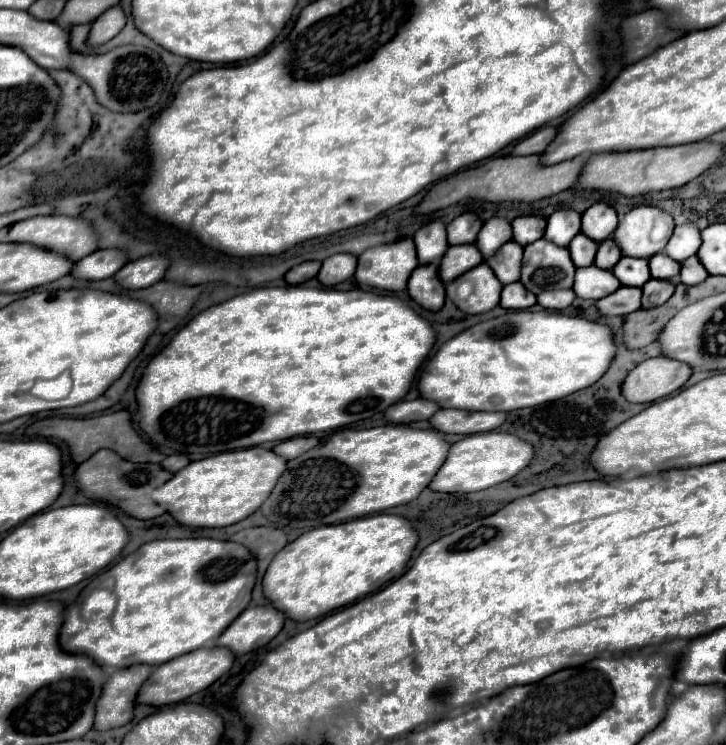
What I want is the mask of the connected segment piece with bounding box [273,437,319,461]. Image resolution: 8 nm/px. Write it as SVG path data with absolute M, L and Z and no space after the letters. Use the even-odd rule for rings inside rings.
M295 437L295 439L289 439L289 441L283 441L283 443L275 445L273 453L277 453L279 457L289 461L289 459L305 453L309 447L315 447L317 443L319 443L317 437Z

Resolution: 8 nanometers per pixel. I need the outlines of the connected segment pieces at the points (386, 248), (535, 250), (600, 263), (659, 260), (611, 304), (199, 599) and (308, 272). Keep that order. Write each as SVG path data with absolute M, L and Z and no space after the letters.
M411 239L367 249L357 257L355 279L361 285L383 291L403 291L407 279L417 267L417 251Z
M539 239L525 247L521 283L533 295L545 289L571 289L575 267L565 247Z
M613 237L605 239L605 241L599 245L597 255L595 255L597 267L601 267L601 269L613 269L619 259L621 259L621 251L619 251L617 243L613 241Z
M657 253L649 259L649 271L653 279L665 279L665 281L675 281L677 271L681 271L679 263L673 263L665 253Z
M619 287L613 295L607 295L605 299L599 299L595 303L595 309L603 317L615 317L615 315L629 315L641 307L641 289L637 287Z
M161 539L141 545L111 569L93 577L85 595L67 611L59 645L65 653L87 655L99 667L161 665L169 659L205 647L215 641L249 605L251 589L257 579L257 563L249 549L231 541L217 539Z
M307 261L307 263L301 263L301 265L293 267L293 269L285 275L285 281L287 281L289 285L301 285L301 283L309 281L311 277L315 277L317 271L319 271L319 267L321 267L319 261Z

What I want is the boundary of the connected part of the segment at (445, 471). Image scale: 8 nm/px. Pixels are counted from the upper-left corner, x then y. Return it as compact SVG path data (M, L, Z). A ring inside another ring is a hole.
M477 433L463 437L449 447L449 455L441 465L441 471L431 479L429 489L439 493L473 493L493 487L497 483L509 481L521 469L525 469L533 459L533 447L517 439L511 433Z

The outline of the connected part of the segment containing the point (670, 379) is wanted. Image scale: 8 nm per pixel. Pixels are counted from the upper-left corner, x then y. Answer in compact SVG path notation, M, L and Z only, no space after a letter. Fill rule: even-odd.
M647 359L643 363L639 363L623 381L621 385L621 395L629 401L629 403L651 403L657 401L661 397L667 397L671 393L675 393L679 387L683 387L683 383L689 379L691 371L689 367L685 367L685 363L673 363L671 359Z

